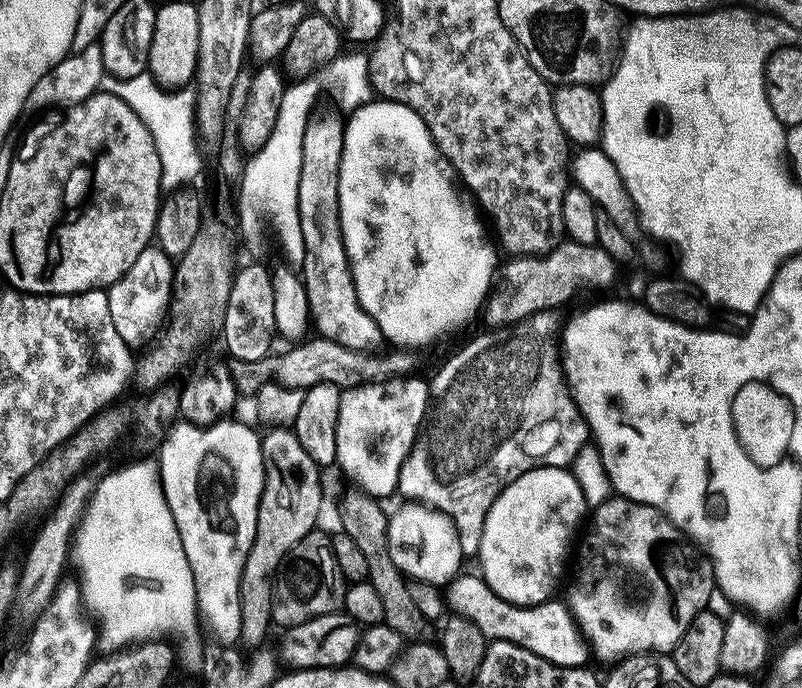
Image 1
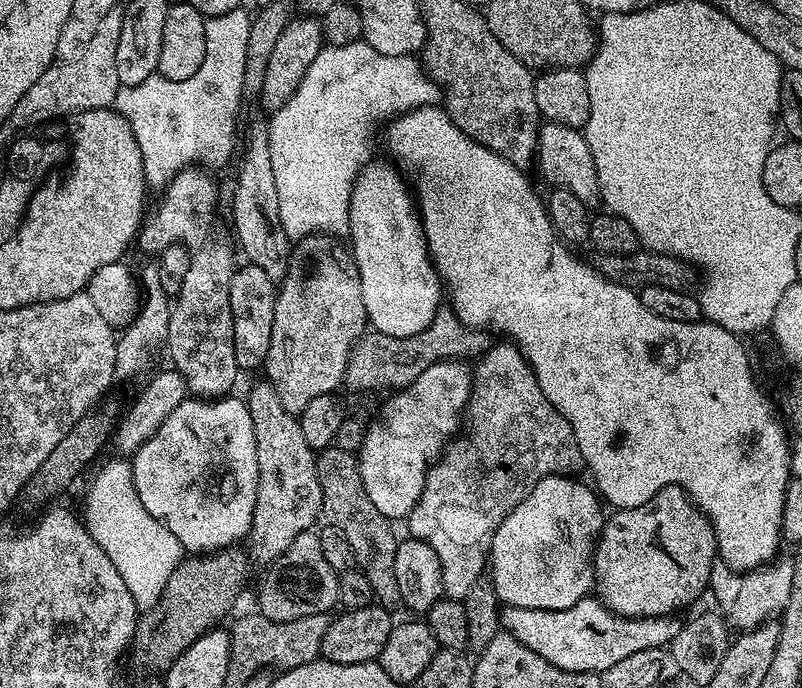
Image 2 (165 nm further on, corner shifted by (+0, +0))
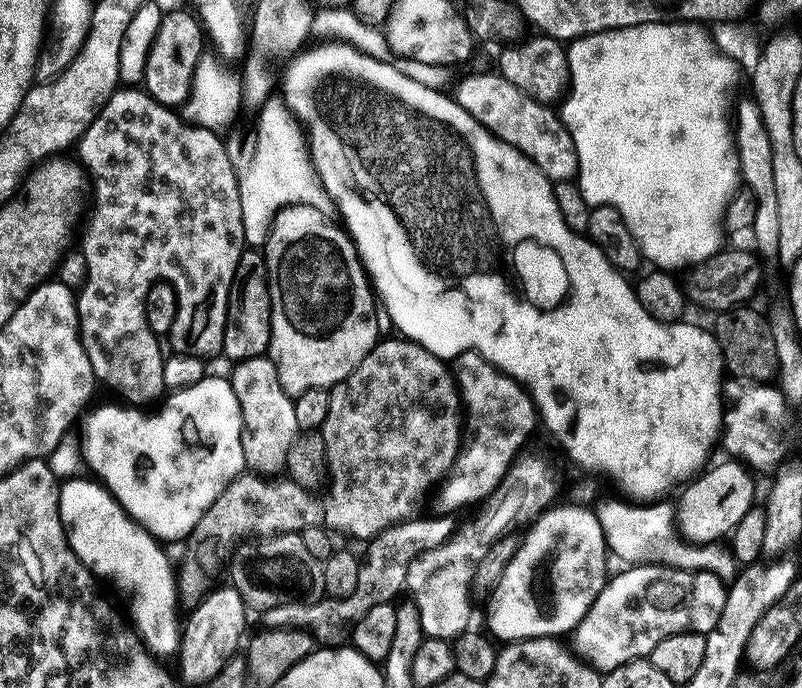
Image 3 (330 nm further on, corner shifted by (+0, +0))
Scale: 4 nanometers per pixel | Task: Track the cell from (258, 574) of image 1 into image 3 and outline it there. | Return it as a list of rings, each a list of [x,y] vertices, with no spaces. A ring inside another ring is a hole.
[[[267,355],[239,361],[233,368],[236,369],[230,375],[230,383],[234,398],[238,398],[240,417],[244,423],[240,437],[247,471],[264,478],[275,477],[272,476],[275,472],[285,471],[292,443],[298,439],[293,397],[282,390],[282,382],[278,382],[278,370]]]

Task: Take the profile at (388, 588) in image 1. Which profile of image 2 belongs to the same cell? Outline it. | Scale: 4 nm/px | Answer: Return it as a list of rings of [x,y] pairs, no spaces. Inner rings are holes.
[[[335,446],[321,448],[315,453],[318,486],[322,492],[322,506],[320,507],[327,527],[336,528],[346,542],[350,542],[350,550],[354,550],[355,567],[366,574],[370,581],[373,597],[381,605],[394,606],[400,604],[398,594],[398,578],[394,578],[394,558],[398,536],[392,533],[393,525],[378,514],[374,502],[366,494],[366,486],[362,486],[360,465],[357,457],[344,448]]]

